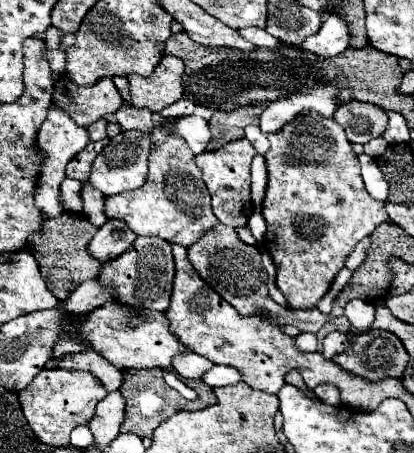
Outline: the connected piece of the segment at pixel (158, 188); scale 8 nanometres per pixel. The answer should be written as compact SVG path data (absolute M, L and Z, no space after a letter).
M162 120L162 124L158 124L152 132L156 148L150 154L150 172L146 182L132 192L106 196L104 212L108 218L124 220L138 236L160 236L172 244L192 246L218 224L218 218L212 214L210 194L200 178L200 168L194 164L192 150L182 138L168 130L170 126Z

